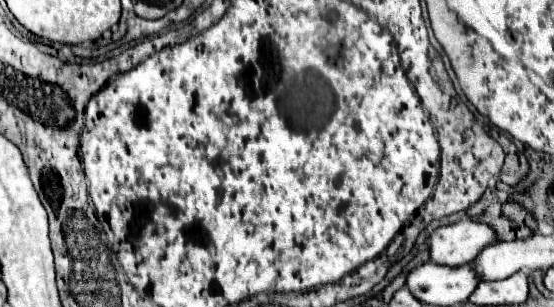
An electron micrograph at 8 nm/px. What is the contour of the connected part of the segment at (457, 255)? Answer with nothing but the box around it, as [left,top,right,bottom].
[429,221,497,267]

